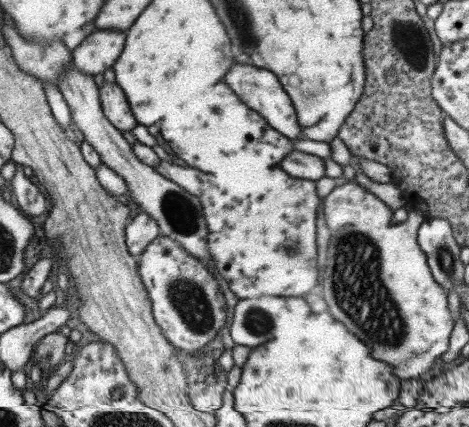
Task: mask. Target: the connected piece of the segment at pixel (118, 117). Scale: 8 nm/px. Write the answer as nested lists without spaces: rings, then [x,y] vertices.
[[[103,82],[99,88],[99,99],[103,113],[118,131],[132,133],[133,128],[138,126],[124,91],[116,83]]]

